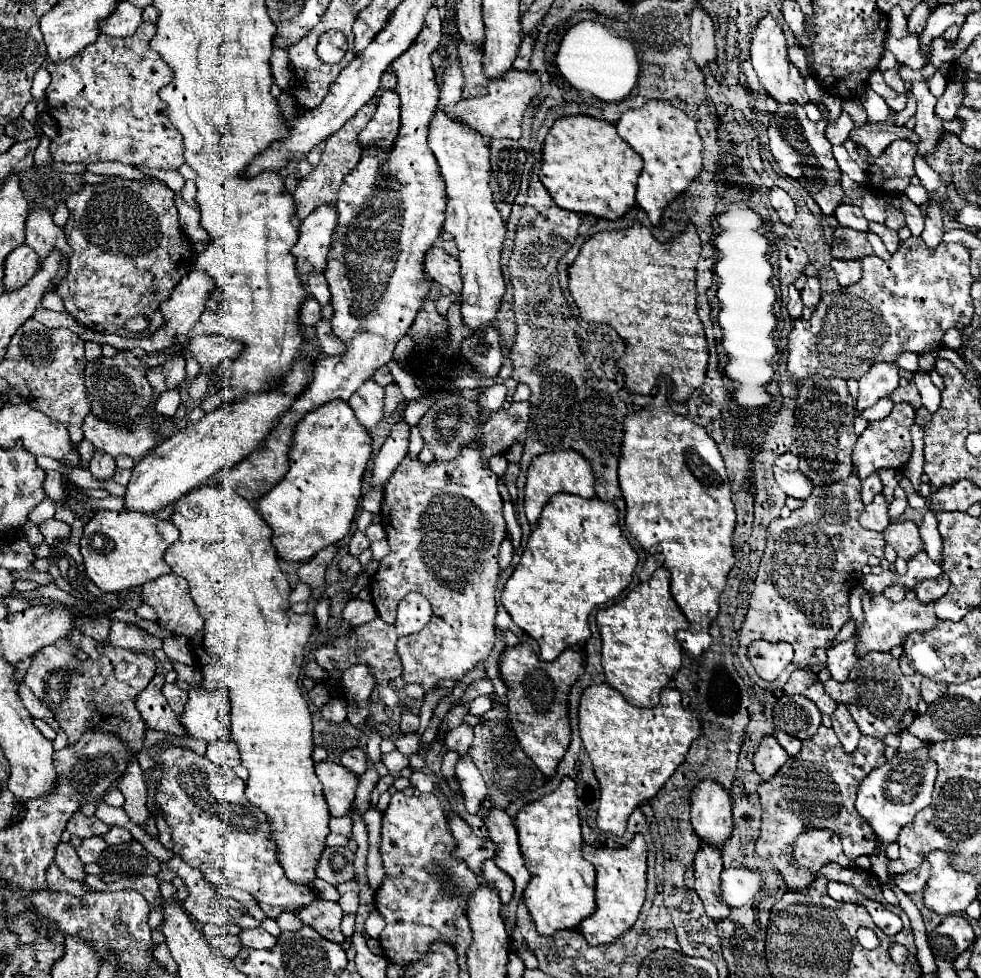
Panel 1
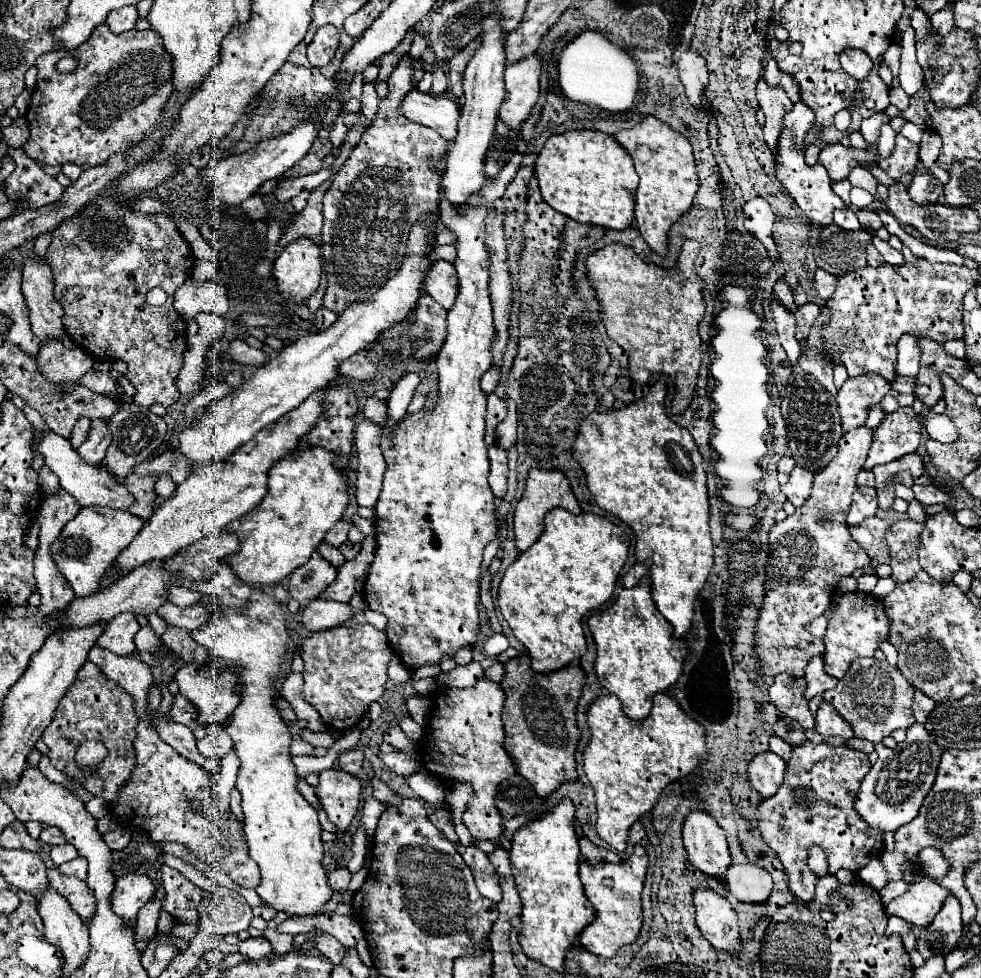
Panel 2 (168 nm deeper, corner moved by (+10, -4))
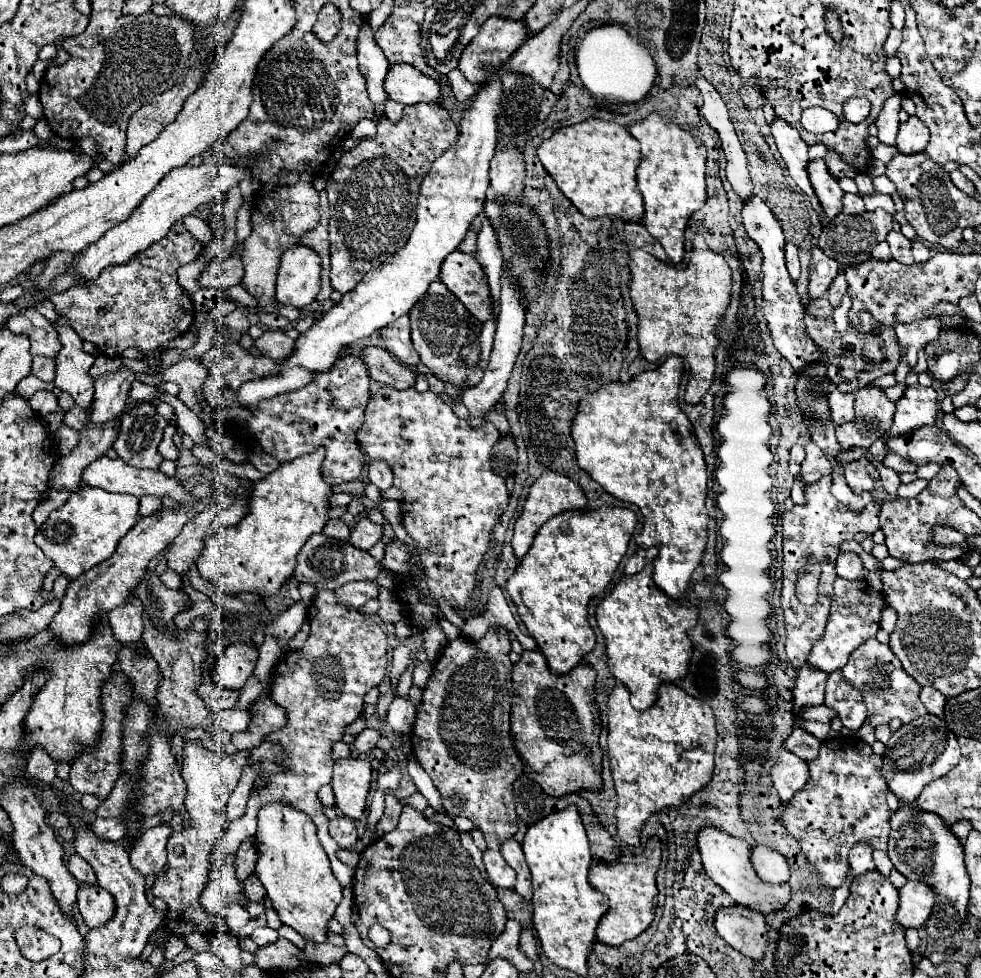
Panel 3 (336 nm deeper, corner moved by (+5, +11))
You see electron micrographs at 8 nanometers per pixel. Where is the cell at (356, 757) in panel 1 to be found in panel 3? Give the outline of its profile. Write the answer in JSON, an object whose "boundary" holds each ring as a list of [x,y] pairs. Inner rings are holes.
{"boundary":[[[367,728],[367,730],[363,730],[357,738],[355,738],[355,748],[361,752],[361,754],[365,754],[365,752],[369,752],[369,750],[373,750],[375,748],[375,744],[377,744],[377,740],[379,740],[379,730],[373,730],[373,728]]]}

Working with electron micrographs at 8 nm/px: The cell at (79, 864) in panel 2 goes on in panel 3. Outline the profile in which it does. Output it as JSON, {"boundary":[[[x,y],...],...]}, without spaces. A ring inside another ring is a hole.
{"boundary":[[[73,854],[73,856],[69,858],[67,868],[69,868],[69,872],[75,876],[77,884],[81,884],[81,886],[97,886],[97,884],[95,884],[95,874],[93,874],[91,866],[89,866],[85,860],[81,860],[79,854]]]}

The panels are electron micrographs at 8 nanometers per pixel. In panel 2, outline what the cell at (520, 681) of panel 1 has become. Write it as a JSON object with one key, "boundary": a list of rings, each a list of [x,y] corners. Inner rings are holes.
{"boundary":[[[520,653],[518,657],[504,663],[504,679],[500,681],[500,687],[506,693],[502,715],[506,731],[504,747],[514,759],[516,771],[532,783],[538,797],[546,797],[560,783],[576,779],[574,751],[580,733],[576,729],[574,711],[582,685],[584,671],[578,665],[540,673],[538,677],[530,669],[530,657],[526,653]]]}

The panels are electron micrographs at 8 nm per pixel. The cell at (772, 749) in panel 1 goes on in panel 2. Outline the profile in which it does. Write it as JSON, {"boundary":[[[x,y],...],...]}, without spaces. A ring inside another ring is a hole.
{"boundary":[[[762,751],[748,763],[748,781],[762,797],[772,797],[782,783],[784,769],[786,761],[772,751]]]}

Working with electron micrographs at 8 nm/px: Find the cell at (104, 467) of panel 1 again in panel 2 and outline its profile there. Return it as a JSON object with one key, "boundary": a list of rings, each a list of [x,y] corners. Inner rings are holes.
{"boundary":[[[94,419],[88,439],[84,441],[84,445],[80,445],[78,455],[90,463],[90,465],[100,465],[102,459],[106,457],[106,447],[110,445],[110,433],[106,431],[106,423],[102,423],[102,419]]]}

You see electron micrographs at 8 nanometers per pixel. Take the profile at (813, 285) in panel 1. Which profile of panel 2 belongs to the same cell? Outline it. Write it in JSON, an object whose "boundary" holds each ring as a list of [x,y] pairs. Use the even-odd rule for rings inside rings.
{"boundary":[[[804,303],[794,311],[794,315],[796,315],[796,339],[798,341],[806,339],[810,327],[814,325],[814,321],[818,317],[818,311],[820,311],[820,307],[816,303]]]}

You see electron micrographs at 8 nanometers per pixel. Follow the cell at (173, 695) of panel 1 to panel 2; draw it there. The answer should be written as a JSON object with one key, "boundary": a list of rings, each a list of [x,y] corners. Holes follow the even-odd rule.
{"boundary":[[[176,693],[176,695],[174,695],[168,715],[170,715],[176,723],[182,723],[182,725],[194,727],[194,725],[190,725],[190,723],[194,723],[196,709],[194,709],[194,707],[192,707],[192,703],[190,703],[188,699],[184,699],[180,693]]]}

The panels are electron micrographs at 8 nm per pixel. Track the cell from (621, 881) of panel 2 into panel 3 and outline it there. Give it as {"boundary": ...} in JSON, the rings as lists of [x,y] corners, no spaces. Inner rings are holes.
{"boundary":[[[649,838],[645,852],[639,856],[627,856],[617,862],[595,862],[589,870],[589,882],[595,890],[609,898],[609,910],[597,926],[597,940],[609,946],[621,946],[625,940],[637,938],[649,928],[655,916],[657,884],[655,876],[661,864],[661,840]]]}

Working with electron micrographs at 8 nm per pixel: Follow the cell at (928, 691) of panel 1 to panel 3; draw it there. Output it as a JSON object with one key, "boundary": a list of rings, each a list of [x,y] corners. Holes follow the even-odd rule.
{"boundary":[[[925,686],[925,688],[921,688],[921,702],[925,704],[927,712],[931,712],[931,714],[935,714],[935,716],[943,716],[947,698],[945,698],[943,694],[939,694],[939,690]]]}

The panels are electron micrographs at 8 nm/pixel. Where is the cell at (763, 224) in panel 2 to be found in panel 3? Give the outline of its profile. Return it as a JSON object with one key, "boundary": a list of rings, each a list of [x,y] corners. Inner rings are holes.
{"boundary":[[[755,196],[755,200],[751,200],[749,204],[743,206],[743,226],[749,234],[749,238],[755,240],[755,244],[759,246],[759,250],[763,254],[763,268],[761,268],[761,274],[763,274],[763,288],[761,288],[761,292],[763,292],[763,306],[761,306],[763,318],[767,322],[767,328],[771,332],[777,352],[783,358],[787,358],[789,364],[793,366],[795,374],[799,374],[803,368],[807,368],[807,364],[811,364],[811,360],[819,360],[821,350],[813,344],[813,340],[805,332],[805,324],[803,324],[805,308],[801,304],[795,284],[789,278],[789,272],[785,268],[783,230],[781,230],[779,222],[775,220],[773,212],[769,210],[769,206],[757,196]]]}

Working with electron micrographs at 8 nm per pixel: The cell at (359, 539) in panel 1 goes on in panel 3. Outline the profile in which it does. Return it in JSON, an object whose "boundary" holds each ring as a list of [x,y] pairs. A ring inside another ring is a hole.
{"boundary":[[[361,518],[353,528],[351,528],[351,544],[361,548],[361,550],[369,550],[373,548],[379,540],[381,540],[383,528],[375,522],[371,522],[369,518]]]}

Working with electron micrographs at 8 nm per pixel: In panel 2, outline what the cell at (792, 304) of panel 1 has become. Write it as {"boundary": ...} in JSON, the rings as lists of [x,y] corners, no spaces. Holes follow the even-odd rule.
{"boundary":[[[784,279],[774,285],[774,299],[778,299],[778,303],[782,303],[788,311],[796,309],[796,305],[792,301],[792,291],[790,291],[790,287],[788,287],[788,283]]]}

